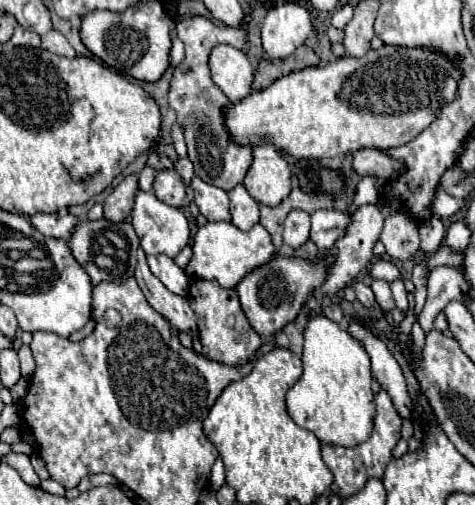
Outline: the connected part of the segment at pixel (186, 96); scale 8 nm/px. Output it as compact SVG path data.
M191 16L181 18L175 22L175 34L185 46L185 58L179 66L173 70L171 86L169 86L169 104L177 112L179 126L183 128L187 148L189 148L189 160L195 166L195 174L213 184L223 188L225 192L231 192L237 184L243 182L249 166L251 166L251 146L239 146L229 138L229 132L223 126L223 112L221 108L229 104L227 96L219 90L217 84L213 84L209 76L209 54L217 44L231 44L235 48L245 46L245 28L217 28L209 18L203 16Z

